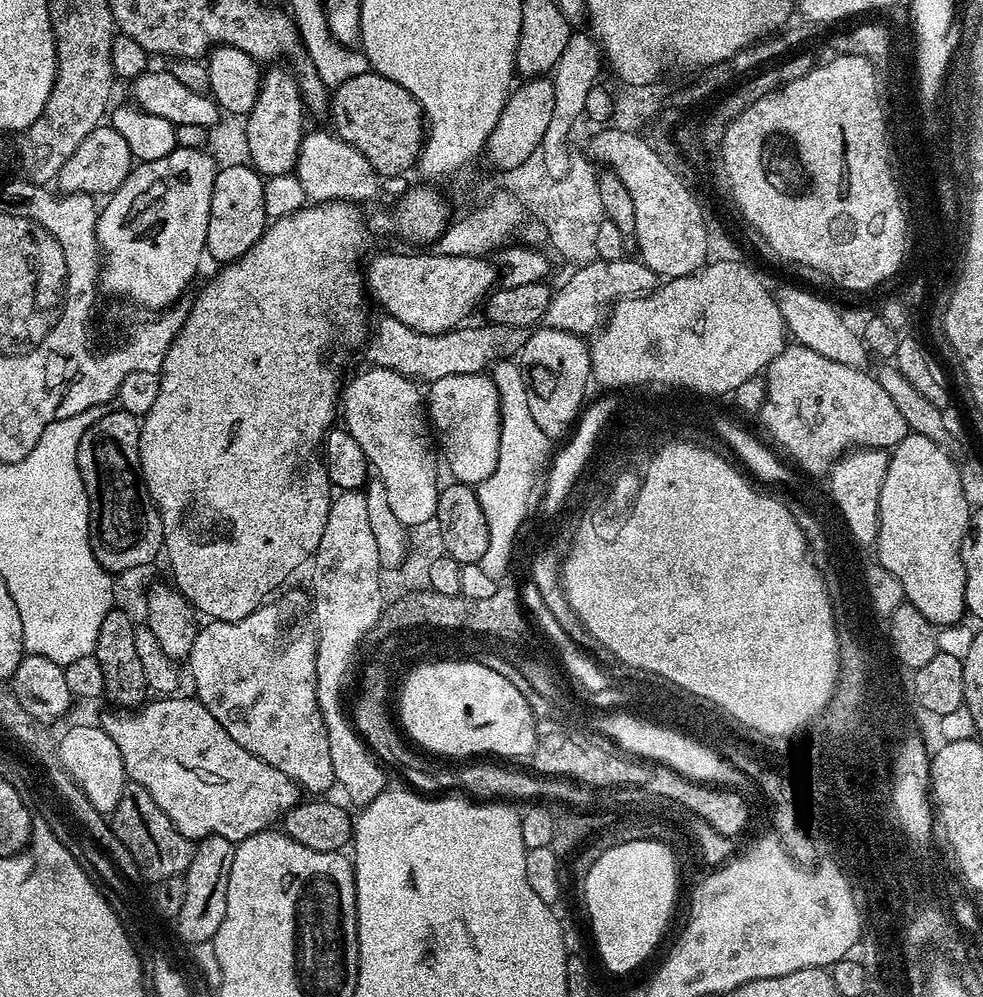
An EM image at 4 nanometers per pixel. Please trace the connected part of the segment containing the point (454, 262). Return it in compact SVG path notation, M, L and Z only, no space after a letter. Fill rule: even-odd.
M384 252L370 260L366 264L366 288L371 299L373 296L385 308L383 311L402 322L402 326L431 336L461 327L498 284L498 268L496 276L492 260L483 256L407 256L404 252Z

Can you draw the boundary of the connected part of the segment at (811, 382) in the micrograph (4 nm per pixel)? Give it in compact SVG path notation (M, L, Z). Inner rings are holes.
M789 343L774 358L763 377L766 402L758 409L764 428L775 443L786 444L808 473L826 471L829 460L858 448L891 450L910 434L906 418L875 375L864 368L842 366L806 346Z

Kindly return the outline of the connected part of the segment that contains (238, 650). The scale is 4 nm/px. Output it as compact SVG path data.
M265 602L260 605L258 610L254 610L254 614L246 614L246 618L238 618L234 622L208 620L205 623L205 628L203 625L197 631L194 646L186 657L188 672L192 675L193 686L196 687L194 696L202 706L206 706L206 710L210 710L210 714L214 714L214 718L222 726L222 730L226 730L226 734L230 734L230 738L234 738L234 742L238 742L238 746L242 746L242 750L250 750L250 754L262 758L262 762L274 766L274 770L282 770L282 774L286 774L286 778L290 778L295 784L299 784L305 793L324 794L327 793L324 791L328 787L333 787L335 776L334 768L330 762L326 726L323 725L322 714L319 712L318 698L316 697L316 645L311 639L307 640L304 636L298 637L297 640L288 640L288 632L284 629L284 623L288 620L288 608L284 604L272 603Z

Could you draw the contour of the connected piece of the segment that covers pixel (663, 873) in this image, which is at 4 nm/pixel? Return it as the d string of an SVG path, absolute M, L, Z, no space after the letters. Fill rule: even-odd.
M626 842L625 848L605 847L605 852L593 862L584 876L584 904L596 939L596 952L612 972L632 972L656 947L664 936L672 909L672 860L660 844Z

